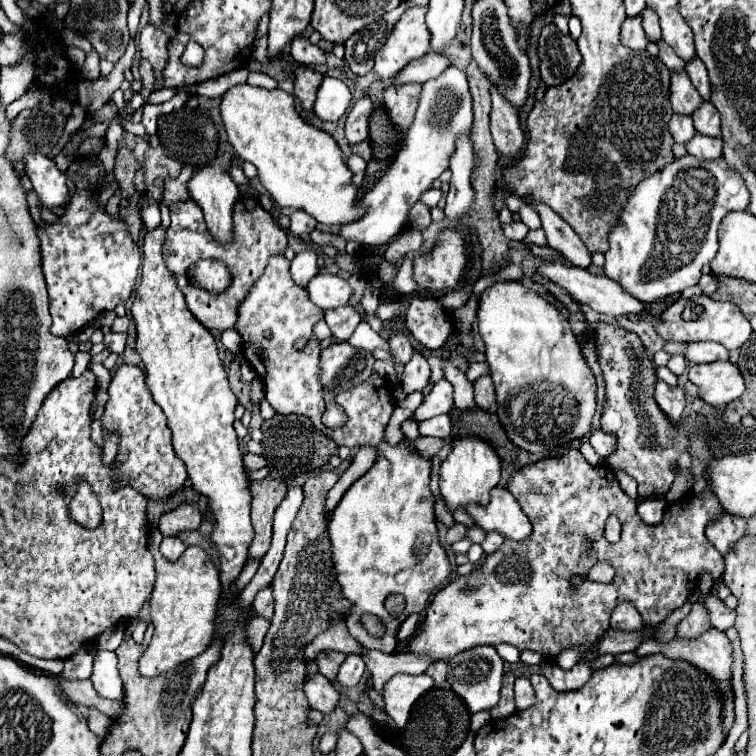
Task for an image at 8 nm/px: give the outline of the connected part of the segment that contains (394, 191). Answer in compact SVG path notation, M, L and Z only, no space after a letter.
M452 65L434 81L426 81L422 85L416 117L406 131L402 149L398 151L384 177L364 195L364 203L368 205L366 215L354 223L342 225L338 235L346 241L360 241L364 245L384 245L392 237L396 237L408 221L410 207L448 169L448 161L456 151L456 137L470 135L472 119L472 97L466 73L462 69Z

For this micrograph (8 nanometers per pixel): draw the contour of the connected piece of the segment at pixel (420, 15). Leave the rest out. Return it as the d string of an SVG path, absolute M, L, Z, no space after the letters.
M410 7L394 25L384 47L376 53L374 71L382 81L396 77L412 59L430 51L430 33L424 23L428 7Z

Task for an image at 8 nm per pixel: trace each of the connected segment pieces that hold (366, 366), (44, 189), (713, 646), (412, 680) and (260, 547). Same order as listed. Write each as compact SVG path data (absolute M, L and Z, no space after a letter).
M344 341L324 349L320 355L320 365L320 381L326 389L326 401L332 403L336 393L362 383L372 375L374 357L370 351Z
M28 153L28 157L24 157L24 163L24 173L32 181L32 187L38 193L42 205L46 209L64 205L68 197L68 179L56 167L56 163L40 153Z
M708 629L696 641L680 641L674 637L672 641L658 645L658 651L670 659L684 659L692 665L700 667L708 673L724 691L726 695L726 717L724 717L724 731L728 733L734 723L734 701L730 691L732 681L732 647L726 635L718 629Z
M426 673L394 675L388 681L388 685L384 685L384 691L382 691L384 711L398 727L404 727L410 717L410 709L412 709L414 701L420 695L424 695L426 691L430 691L432 687L434 687L434 681Z
M266 477L262 481L252 481L250 493L252 493L252 525L254 525L254 531L256 531L254 541L250 545L250 559L256 559L256 557L262 557L268 551L268 545L270 545L270 539L272 539L272 517L274 517L276 507L280 505L280 501L286 497L286 485L278 479Z

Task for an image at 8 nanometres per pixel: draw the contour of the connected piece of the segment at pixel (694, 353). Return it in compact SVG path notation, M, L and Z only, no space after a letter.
M690 341L684 343L684 357L690 363L712 363L712 361L728 361L728 351L720 343L712 341Z

